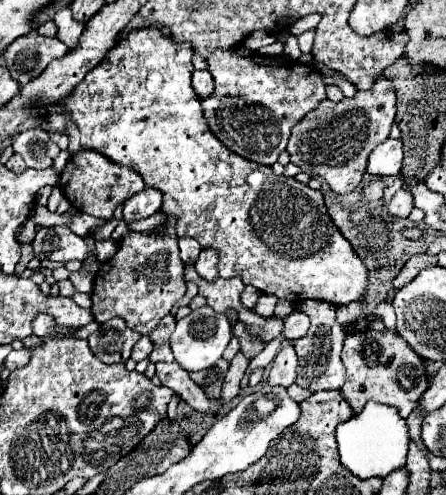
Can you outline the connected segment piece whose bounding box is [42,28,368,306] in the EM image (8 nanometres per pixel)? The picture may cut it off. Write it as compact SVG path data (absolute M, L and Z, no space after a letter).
M140 28L134 30L128 38L118 40L118 44L104 56L104 60L90 72L86 74L86 78L76 86L76 90L64 98L62 102L58 102L46 118L46 124L42 126L44 130L60 130L64 132L66 120L74 120L80 128L80 144L84 148L102 152L104 156L108 156L112 162L116 164L124 164L124 166L132 166L134 170L140 172L140 176L144 178L146 186L150 188L158 188L164 194L164 202L162 202L162 210L170 216L178 218L178 236L192 236L200 242L202 248L216 248L218 256L220 256L220 264L218 264L218 274L222 278L232 278L232 276L240 276L244 284L252 284L256 286L262 294L274 294L278 298L290 300L290 302L304 302L304 300L322 300L322 302L330 302L334 306L342 306L348 304L352 300L360 300L366 290L368 290L368 268L364 266L362 258L354 252L354 248L350 246L350 242L342 236L342 232L338 230L338 226L332 222L326 206L324 206L324 198L320 194L320 190L312 190L308 184L302 184L294 178L286 178L286 176L276 176L272 172L272 168L250 162L234 152L230 152L226 146L220 144L220 140L210 132L208 122L202 114L202 106L200 106L200 98L198 94L194 94L192 84L190 84L190 74L194 70L192 66L192 46L190 44L176 44L172 38L166 38L162 32L152 30L152 28Z

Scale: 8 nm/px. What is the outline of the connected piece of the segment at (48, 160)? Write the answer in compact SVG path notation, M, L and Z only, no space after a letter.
M32 128L14 136L12 148L24 158L28 168L38 168L38 170L48 168L60 152L60 148L48 138L48 134L42 128Z

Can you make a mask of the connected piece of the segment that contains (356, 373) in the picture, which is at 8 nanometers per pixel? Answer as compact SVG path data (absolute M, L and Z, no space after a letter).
M368 328L364 332L348 334L342 348L342 362L346 366L346 382L340 392L352 406L354 414L358 414L368 400L374 400L398 408L402 418L408 418L418 398L428 388L426 360L414 354L408 342L392 330L378 332Z

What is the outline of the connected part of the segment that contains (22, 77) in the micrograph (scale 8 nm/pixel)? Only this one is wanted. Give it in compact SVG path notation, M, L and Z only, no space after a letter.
M32 30L22 38L16 38L4 50L4 58L10 76L20 84L26 84L38 78L52 60L62 58L66 52L66 44L58 42L56 38L40 36L36 30Z

